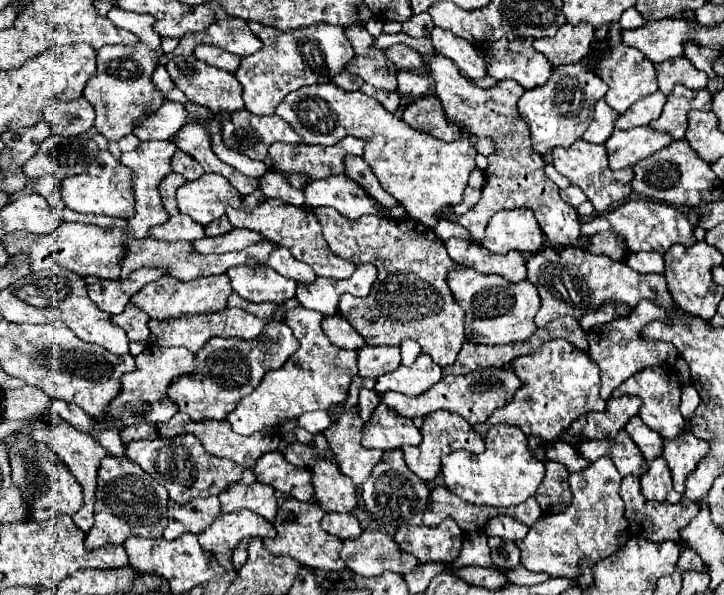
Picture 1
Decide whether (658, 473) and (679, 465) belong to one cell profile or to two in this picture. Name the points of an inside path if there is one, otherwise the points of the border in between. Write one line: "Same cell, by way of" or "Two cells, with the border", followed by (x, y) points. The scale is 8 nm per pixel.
Two cells, with the border (662, 456), (666, 460), (666, 463), (668, 464), (672, 476), (674, 489), (678, 493), (683, 494)

